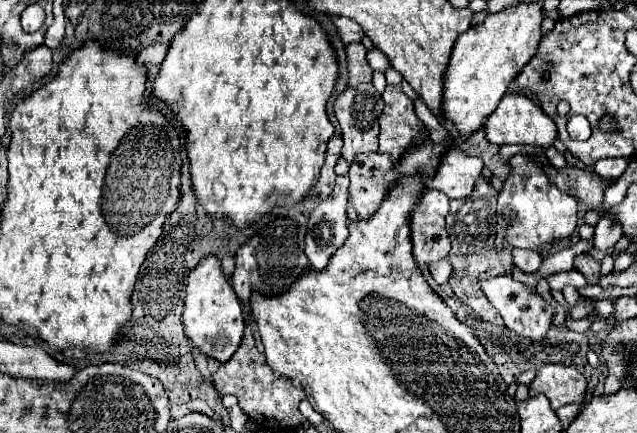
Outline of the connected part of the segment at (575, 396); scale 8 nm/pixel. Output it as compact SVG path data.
M545 365L537 371L537 377L529 385L529 395L535 397L539 393L547 395L551 401L553 411L557 411L563 405L583 405L585 391L587 391L587 379L581 371L575 367L565 365Z

